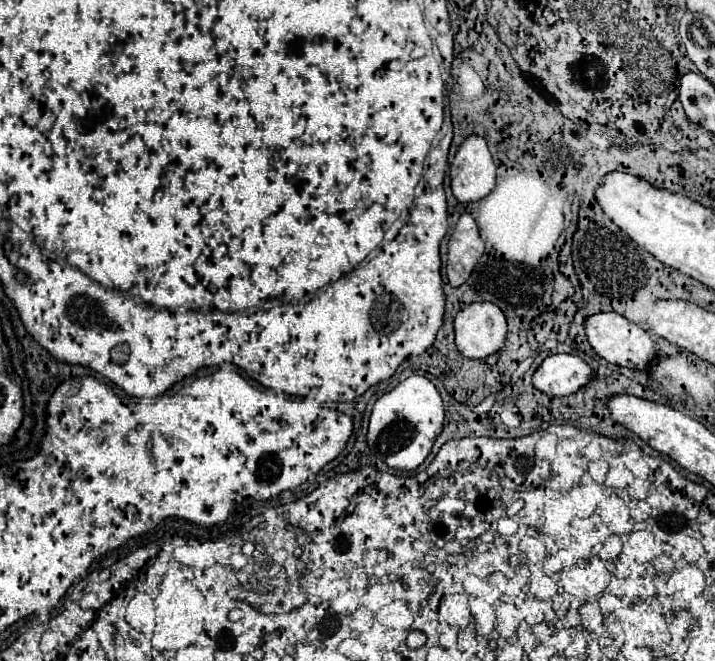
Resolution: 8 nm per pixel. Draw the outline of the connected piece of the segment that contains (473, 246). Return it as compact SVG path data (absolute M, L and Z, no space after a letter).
M462 213L448 241L448 265L446 275L452 287L460 287L474 271L478 259L484 253L484 241L478 233L472 215Z

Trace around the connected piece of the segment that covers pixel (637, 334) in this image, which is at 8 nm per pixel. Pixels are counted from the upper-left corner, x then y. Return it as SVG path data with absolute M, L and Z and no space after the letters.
M598 313L586 319L586 335L592 345L592 349L606 359L608 363L614 363L618 367L626 369L638 369L638 371L650 371L652 363L658 359L656 355L656 343L654 339L636 323L628 321L626 317L618 313Z

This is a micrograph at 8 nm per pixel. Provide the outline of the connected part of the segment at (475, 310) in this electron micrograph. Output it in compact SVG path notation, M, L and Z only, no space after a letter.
M470 303L454 319L456 347L468 359L496 353L506 339L506 319L494 303Z

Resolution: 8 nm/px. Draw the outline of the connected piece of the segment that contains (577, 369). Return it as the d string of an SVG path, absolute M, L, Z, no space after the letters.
M550 355L536 369L534 387L550 397L564 397L580 391L594 379L596 371L578 355Z

